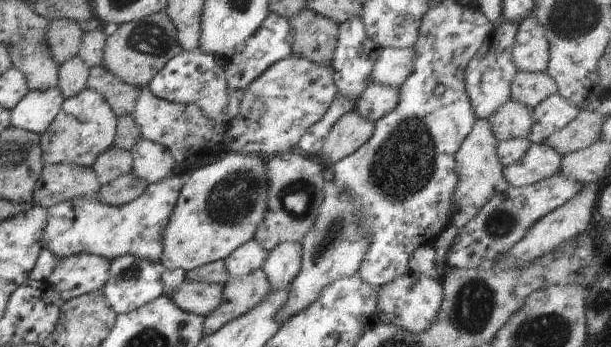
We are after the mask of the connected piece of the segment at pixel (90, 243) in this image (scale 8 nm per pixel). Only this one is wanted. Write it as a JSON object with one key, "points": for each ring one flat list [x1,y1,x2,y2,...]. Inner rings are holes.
{"points":[[177,171,162,181,148,184,142,196,122,206,104,205,96,199,86,197,46,208,43,248,48,249,56,259,90,254,112,261,124,255,134,255,138,259,159,265,164,249,162,237,184,183,185,176]]}

